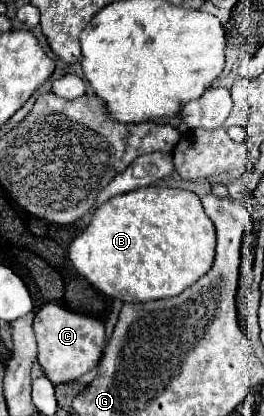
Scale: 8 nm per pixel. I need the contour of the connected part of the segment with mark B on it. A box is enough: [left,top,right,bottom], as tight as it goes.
[69,185,215,303]

